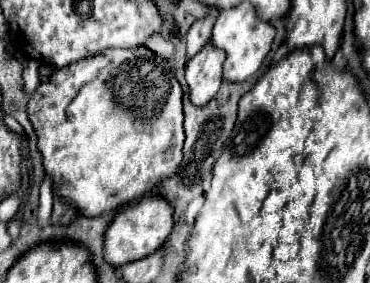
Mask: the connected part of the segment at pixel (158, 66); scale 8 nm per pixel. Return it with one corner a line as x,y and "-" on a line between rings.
135,46
135,48
117,48
117,50
105,50
103,54
89,54
87,58
73,62
63,68
55,68
53,74
49,76
47,82
41,82
37,90
33,92
29,104
27,104
27,114
33,124
33,130
37,134
37,148
43,156
43,168
45,174
51,176
53,182
53,192
59,196
63,204
71,204
79,214
83,216
101,216
105,212
117,210
123,204
129,204
131,200
141,198
145,192
149,192
155,184
161,180
173,176
181,164
181,150
185,142
185,132
183,132
183,102
181,102
181,86
169,66
169,62
145,46

